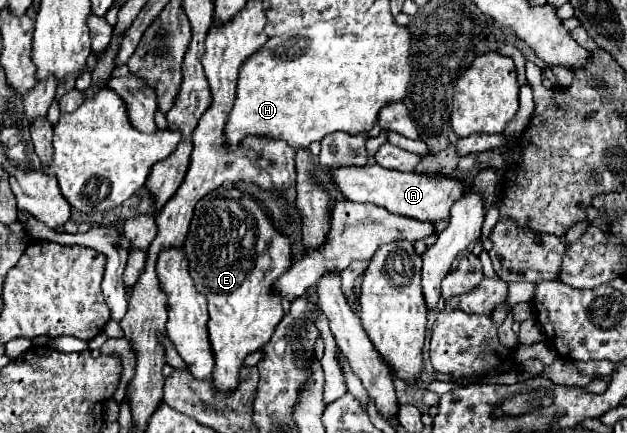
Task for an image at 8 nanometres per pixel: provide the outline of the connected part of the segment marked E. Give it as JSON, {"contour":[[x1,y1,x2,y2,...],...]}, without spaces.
{"contour":[[219,186,217,190,209,192,197,202,183,250,189,260,189,274,197,290,207,297,209,313,207,327,211,348,215,354,213,384,221,392,235,390,243,358,255,350,261,350,265,342,269,342,275,326,283,318,281,296,275,290,275,282,293,266,291,242,279,228,273,226,271,218,263,212,263,208,257,204,253,196,243,194,239,188]]}

